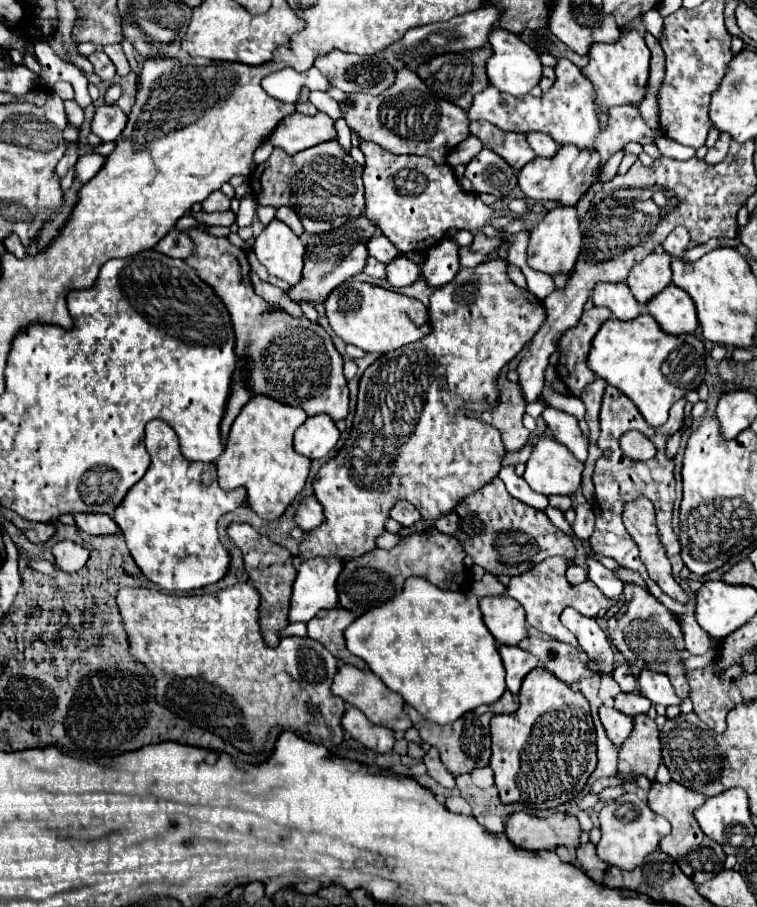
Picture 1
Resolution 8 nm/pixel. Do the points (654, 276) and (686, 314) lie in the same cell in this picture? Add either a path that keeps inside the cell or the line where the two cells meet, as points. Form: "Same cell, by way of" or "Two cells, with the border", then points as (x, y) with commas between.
Two cells, with the border (644, 308), (648, 304), (648, 301), (651, 301), (656, 295), (658, 295), (658, 293), (661, 293), (666, 287), (668, 287), (668, 285), (672, 284)

